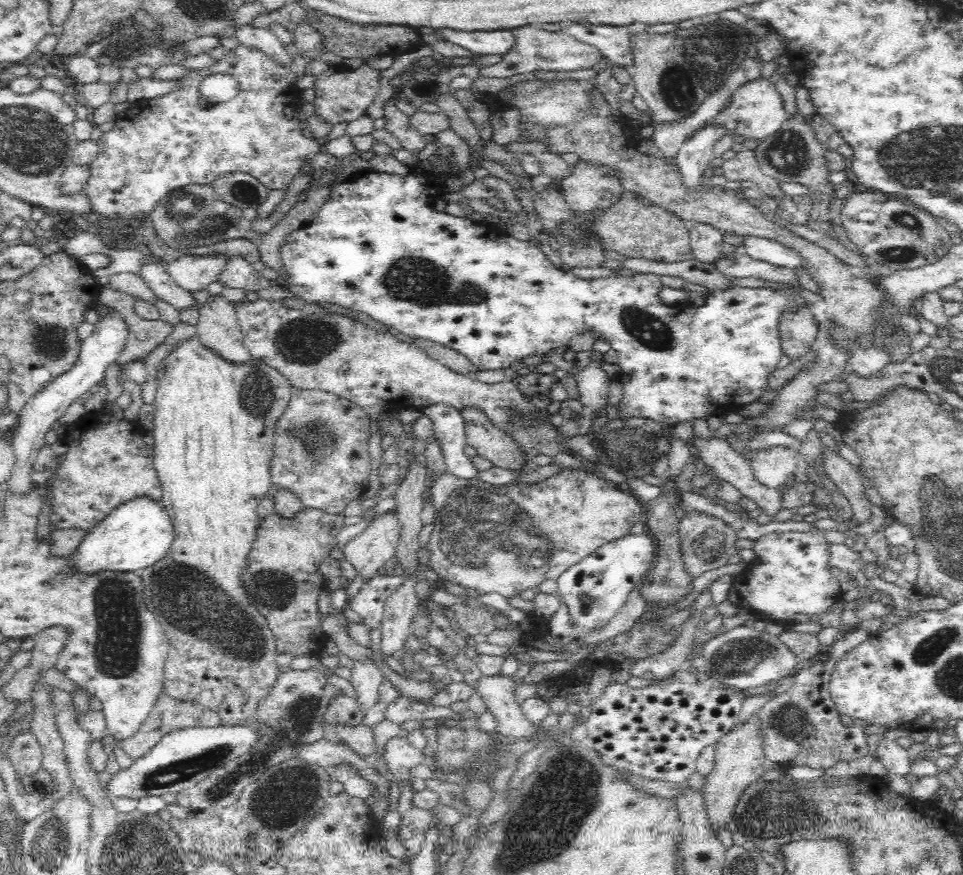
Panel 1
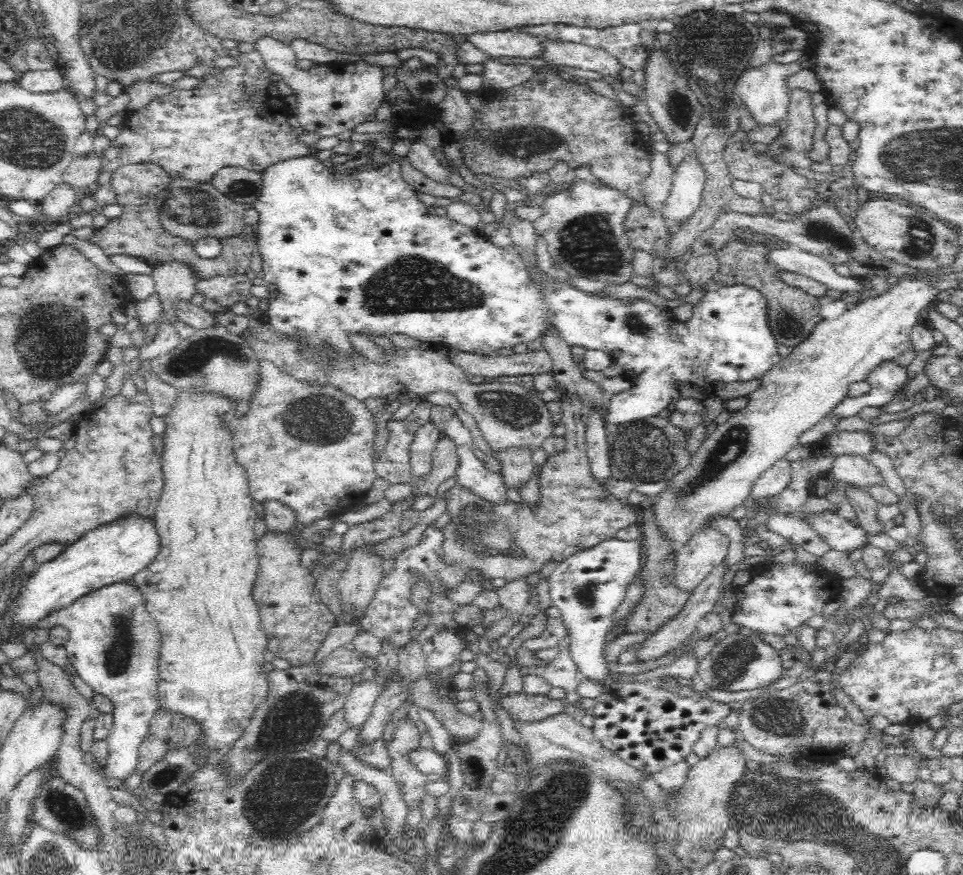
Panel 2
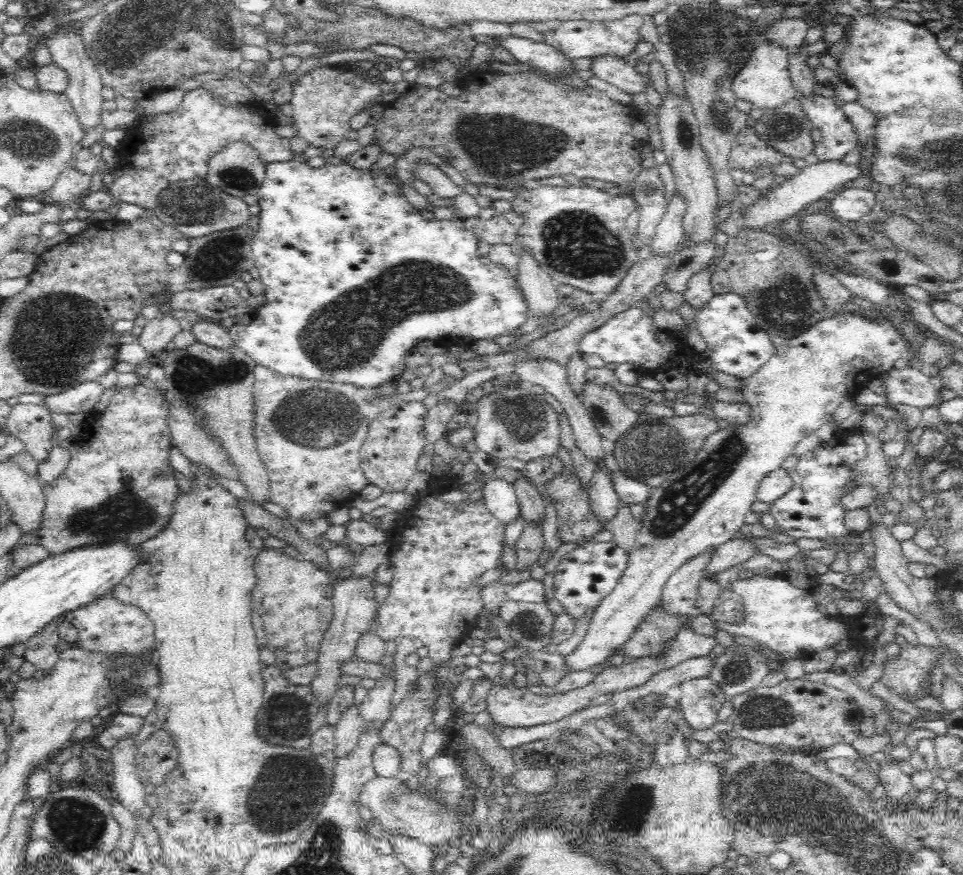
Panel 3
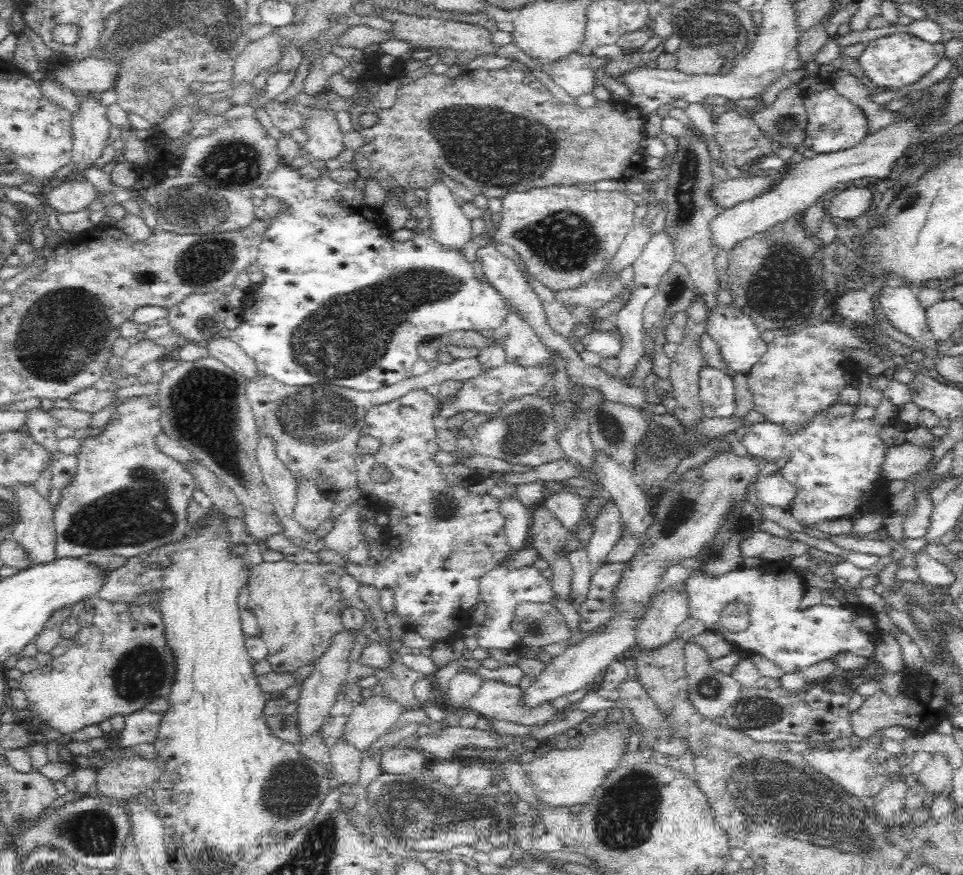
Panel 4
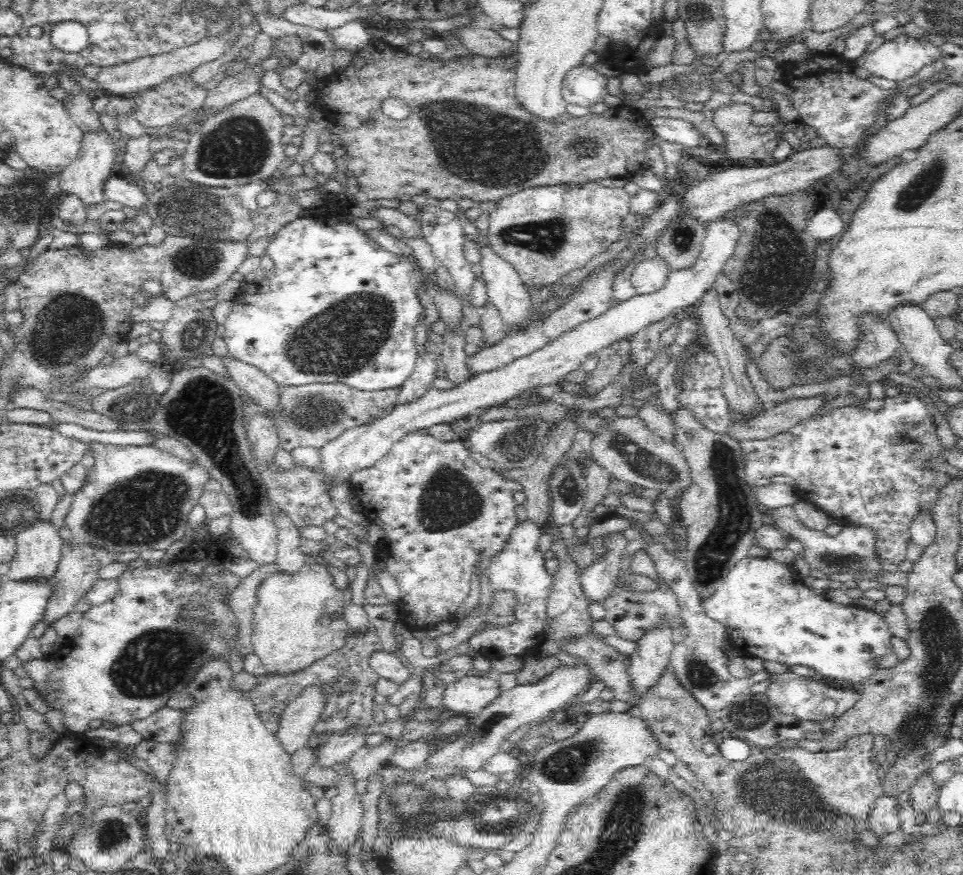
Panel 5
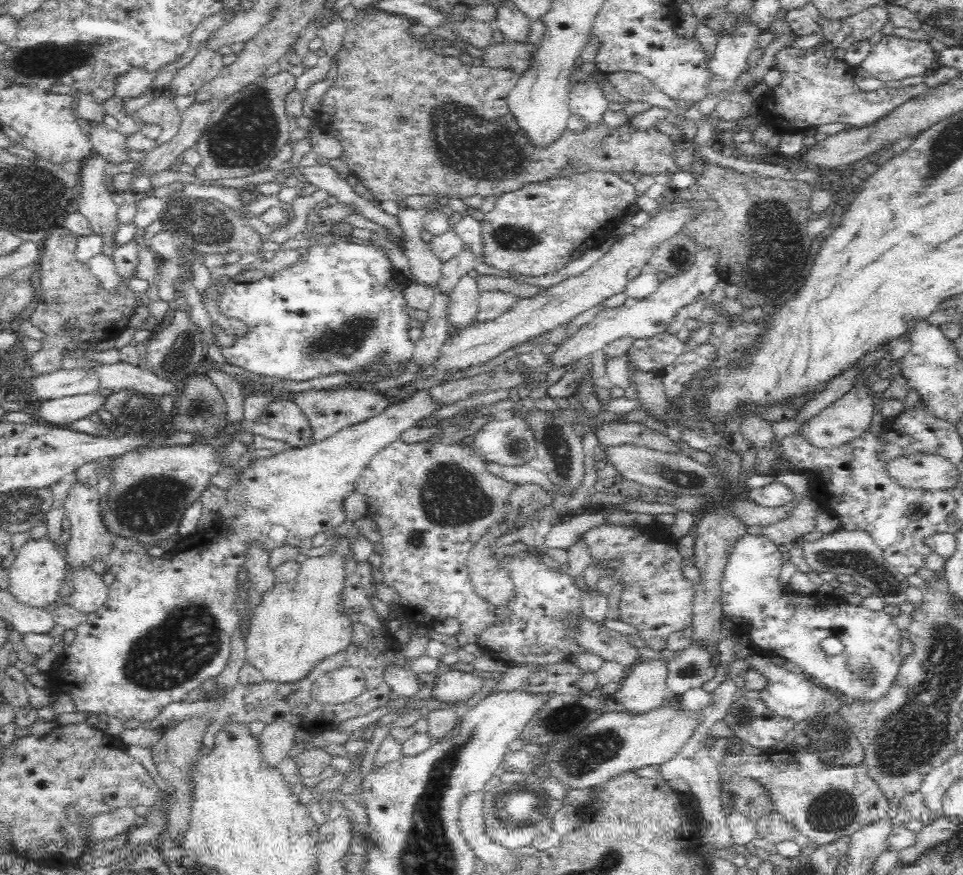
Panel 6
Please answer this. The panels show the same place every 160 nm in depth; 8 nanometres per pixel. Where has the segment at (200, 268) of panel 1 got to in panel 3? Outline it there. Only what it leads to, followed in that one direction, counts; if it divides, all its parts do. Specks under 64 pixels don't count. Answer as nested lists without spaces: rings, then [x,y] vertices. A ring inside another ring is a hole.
[[[169,302],[159,307],[159,314],[138,330],[138,342],[151,359],[160,351],[168,351],[174,337],[182,330],[179,321],[171,313]]]

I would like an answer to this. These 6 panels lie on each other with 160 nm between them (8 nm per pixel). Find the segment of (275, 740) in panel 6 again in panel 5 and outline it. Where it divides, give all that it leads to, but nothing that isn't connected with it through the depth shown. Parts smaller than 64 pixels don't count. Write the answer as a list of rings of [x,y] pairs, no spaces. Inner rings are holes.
[[[322,687],[306,688],[281,712],[274,735],[286,754],[293,755],[299,748],[307,747],[325,700]]]

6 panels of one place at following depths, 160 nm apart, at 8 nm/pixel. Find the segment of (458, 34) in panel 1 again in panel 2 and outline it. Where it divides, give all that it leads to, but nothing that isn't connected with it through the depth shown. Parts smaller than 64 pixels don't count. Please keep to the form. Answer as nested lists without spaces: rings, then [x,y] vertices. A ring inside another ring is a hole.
[[[514,30],[478,32],[468,36],[466,40],[494,59],[506,56],[530,60],[540,58],[546,52],[546,45],[542,43],[542,39]]]

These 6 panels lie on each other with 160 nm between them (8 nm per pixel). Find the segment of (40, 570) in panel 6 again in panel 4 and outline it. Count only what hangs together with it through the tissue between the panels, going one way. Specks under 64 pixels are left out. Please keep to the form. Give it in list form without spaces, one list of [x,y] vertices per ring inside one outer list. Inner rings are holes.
[[[18,486],[13,490],[20,502],[20,522],[9,537],[26,553],[26,569],[57,560],[54,509],[42,499],[34,486]]]

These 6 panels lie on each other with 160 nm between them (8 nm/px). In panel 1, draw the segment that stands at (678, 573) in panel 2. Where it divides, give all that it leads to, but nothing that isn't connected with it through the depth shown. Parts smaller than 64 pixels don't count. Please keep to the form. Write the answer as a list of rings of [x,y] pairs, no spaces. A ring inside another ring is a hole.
[[[689,512],[679,521],[678,532],[683,567],[692,580],[705,572],[725,566],[737,550],[735,546],[738,532],[722,519],[714,516]]]

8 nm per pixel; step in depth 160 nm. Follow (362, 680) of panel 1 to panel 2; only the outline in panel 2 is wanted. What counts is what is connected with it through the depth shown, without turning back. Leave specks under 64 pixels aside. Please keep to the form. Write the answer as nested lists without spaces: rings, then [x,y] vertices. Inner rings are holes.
[[[374,680],[362,681],[353,685],[344,706],[341,708],[348,729],[354,730],[354,728],[365,724],[368,716],[370,716],[372,705],[379,697],[379,694],[380,690]]]

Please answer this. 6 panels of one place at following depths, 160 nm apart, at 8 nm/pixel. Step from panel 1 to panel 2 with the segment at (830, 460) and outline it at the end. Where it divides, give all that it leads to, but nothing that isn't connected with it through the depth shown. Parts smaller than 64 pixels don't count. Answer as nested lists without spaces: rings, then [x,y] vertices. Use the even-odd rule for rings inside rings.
[[[850,486],[845,490],[845,496],[848,498],[852,509],[856,512],[858,524],[862,526],[870,536],[880,536],[880,534],[888,534],[888,530],[884,530],[884,522],[878,520],[879,502],[876,502],[864,490]]]

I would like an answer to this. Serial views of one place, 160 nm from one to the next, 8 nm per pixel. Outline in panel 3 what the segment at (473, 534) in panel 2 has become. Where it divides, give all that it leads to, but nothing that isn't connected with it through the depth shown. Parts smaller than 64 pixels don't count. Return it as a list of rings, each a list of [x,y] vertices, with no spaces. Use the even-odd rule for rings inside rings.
[[[564,467],[563,474],[547,482],[546,492],[556,507],[556,532],[564,544],[592,540],[604,530],[604,524],[599,524],[590,511],[589,494],[582,490],[578,476],[568,468]]]

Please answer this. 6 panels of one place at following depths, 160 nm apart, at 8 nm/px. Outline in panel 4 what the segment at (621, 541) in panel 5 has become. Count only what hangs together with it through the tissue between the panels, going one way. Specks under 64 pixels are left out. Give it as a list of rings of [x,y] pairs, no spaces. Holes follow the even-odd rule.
[[[614,503],[604,504],[601,512],[591,522],[592,535],[585,550],[588,562],[596,569],[607,564],[610,550],[622,540],[624,527],[621,515]]]

